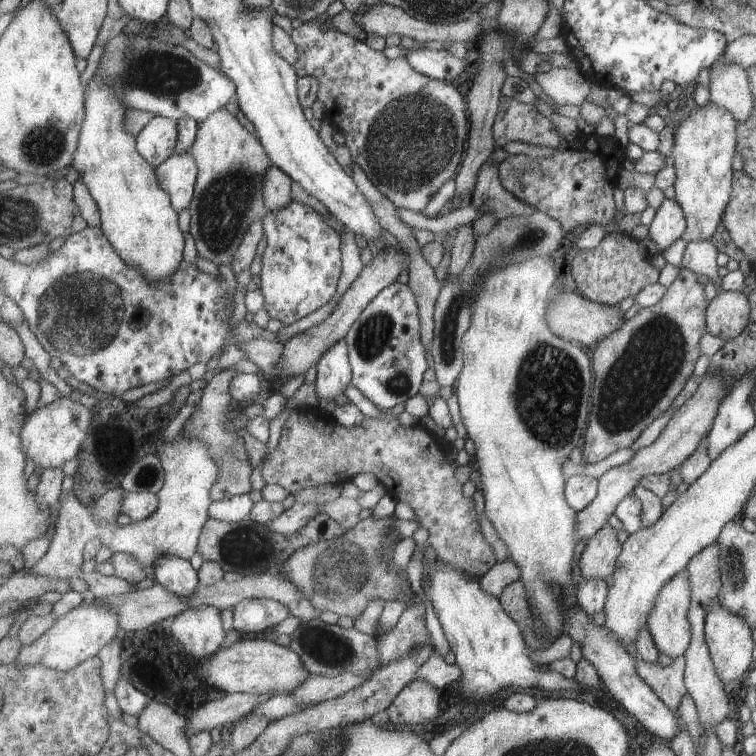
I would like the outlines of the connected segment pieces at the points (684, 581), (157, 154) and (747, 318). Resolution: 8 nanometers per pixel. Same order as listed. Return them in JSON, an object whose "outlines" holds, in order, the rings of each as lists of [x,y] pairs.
{"outlines":[[[[683,570],[661,589],[655,608],[651,610],[651,616],[647,620],[655,644],[657,644],[663,654],[672,658],[684,656],[689,646],[691,646],[693,626],[689,622],[689,610],[691,610],[692,592],[691,574],[687,570]]],[[[156,115],[136,138],[141,156],[158,167],[176,153],[179,127],[176,120]]],[[[721,291],[711,299],[706,313],[708,333],[725,342],[743,334],[751,321],[751,302],[742,292]]]]}

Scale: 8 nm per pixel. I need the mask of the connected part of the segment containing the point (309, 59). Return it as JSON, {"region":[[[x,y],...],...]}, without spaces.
{"region":[[[325,18],[312,20],[311,22],[302,23],[301,26],[293,29],[291,35],[299,50],[299,60],[294,64],[297,69],[297,74],[300,77],[317,77],[317,80],[320,82],[318,100],[328,109],[328,111],[325,112],[325,117],[333,122],[336,129],[341,130],[343,134],[345,134],[346,145],[349,147],[349,150],[351,150],[353,162],[359,164],[359,166],[365,170],[365,174],[371,178],[371,182],[373,182],[385,196],[388,196],[397,208],[409,209],[415,212],[425,210],[425,208],[429,206],[431,198],[438,197],[441,186],[455,176],[459,164],[464,160],[463,152],[465,152],[465,148],[463,148],[463,144],[465,144],[467,132],[470,131],[470,120],[467,120],[467,104],[465,104],[465,98],[463,98],[461,92],[453,86],[454,84],[449,84],[449,81],[437,80],[415,70],[413,66],[409,64],[409,60],[407,60],[406,56],[396,59],[387,58],[384,51],[373,50],[373,48],[367,46],[365,42],[355,40],[353,36],[347,36],[347,34],[343,34],[343,32],[337,30],[333,25],[327,26],[327,23],[324,22]]]}

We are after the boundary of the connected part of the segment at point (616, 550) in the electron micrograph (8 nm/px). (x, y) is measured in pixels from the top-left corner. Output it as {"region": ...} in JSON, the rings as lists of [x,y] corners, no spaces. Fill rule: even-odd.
{"region":[[[604,526],[583,547],[579,564],[583,578],[597,580],[609,578],[617,570],[617,563],[624,546],[617,540],[617,530]]]}

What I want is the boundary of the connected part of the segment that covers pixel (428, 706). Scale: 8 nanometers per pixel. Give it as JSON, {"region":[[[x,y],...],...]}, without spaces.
{"region":[[[417,678],[407,685],[389,706],[387,710],[389,720],[399,726],[425,724],[439,716],[441,710],[439,702],[441,690],[431,686],[427,680]]]}

